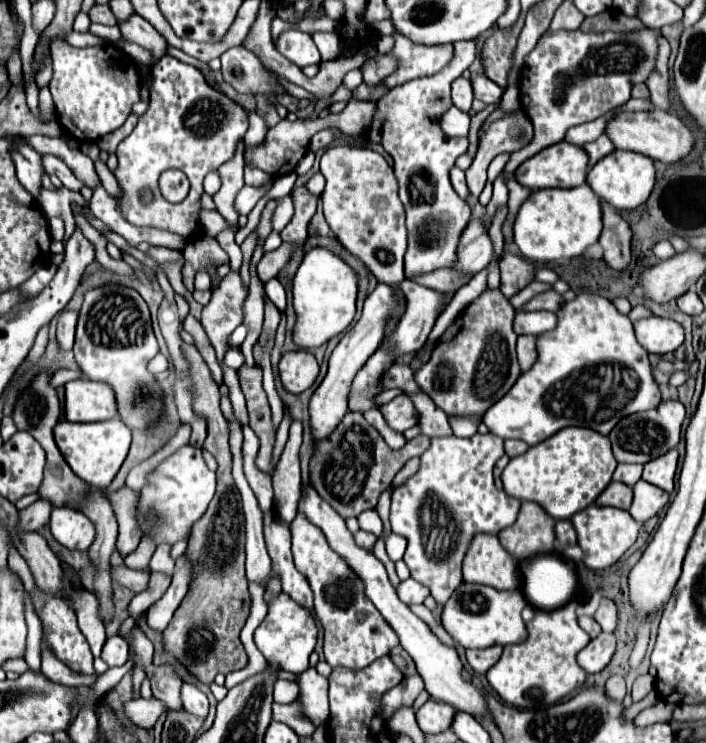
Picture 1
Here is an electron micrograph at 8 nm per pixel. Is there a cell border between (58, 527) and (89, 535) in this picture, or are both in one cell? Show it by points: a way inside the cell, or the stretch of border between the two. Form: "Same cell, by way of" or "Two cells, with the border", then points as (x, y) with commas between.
Same cell, by way of (75, 525)

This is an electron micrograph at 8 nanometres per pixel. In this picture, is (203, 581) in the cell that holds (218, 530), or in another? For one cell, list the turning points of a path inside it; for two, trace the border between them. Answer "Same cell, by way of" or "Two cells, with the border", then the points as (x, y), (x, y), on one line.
Same cell, by way of (209, 556)

